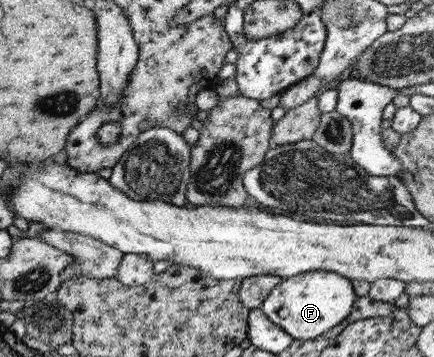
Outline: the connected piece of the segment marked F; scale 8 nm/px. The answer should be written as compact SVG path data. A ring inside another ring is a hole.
M310 270L282 279L265 297L260 309L291 338L309 340L347 318L356 297L347 278L333 271Z

